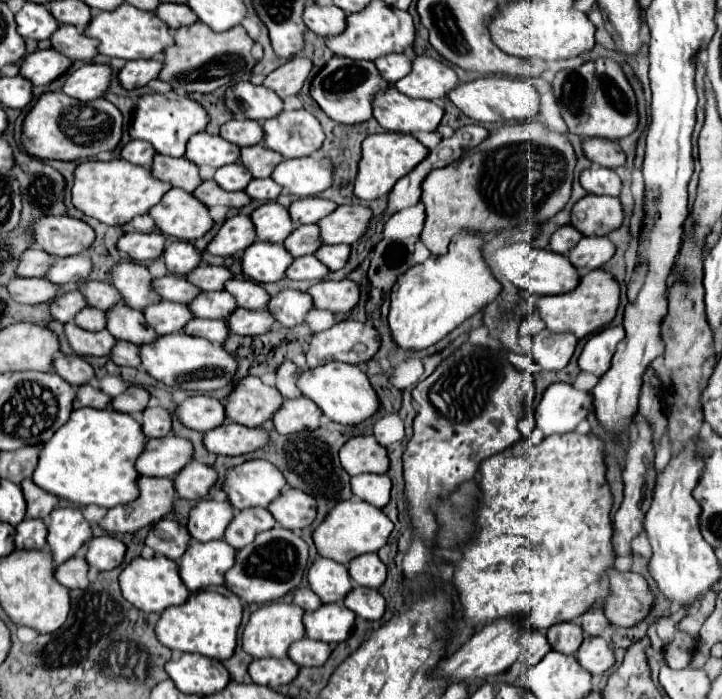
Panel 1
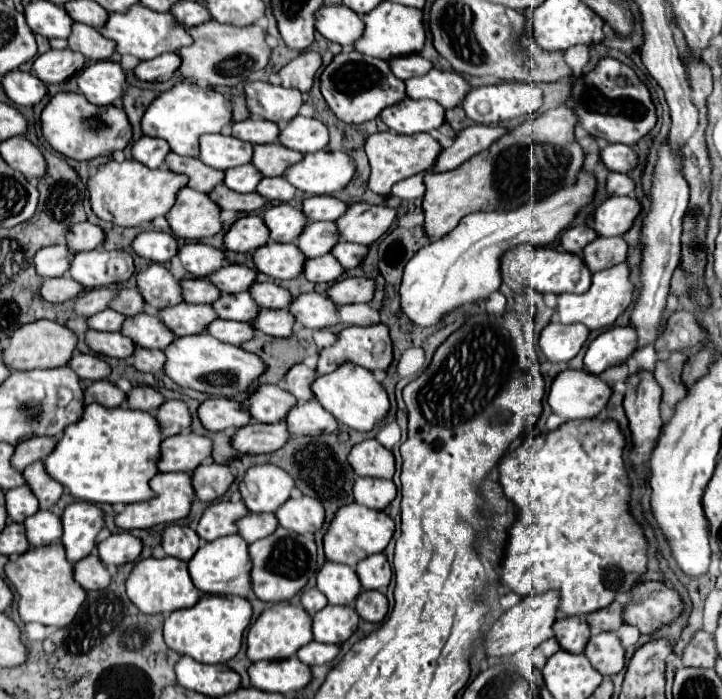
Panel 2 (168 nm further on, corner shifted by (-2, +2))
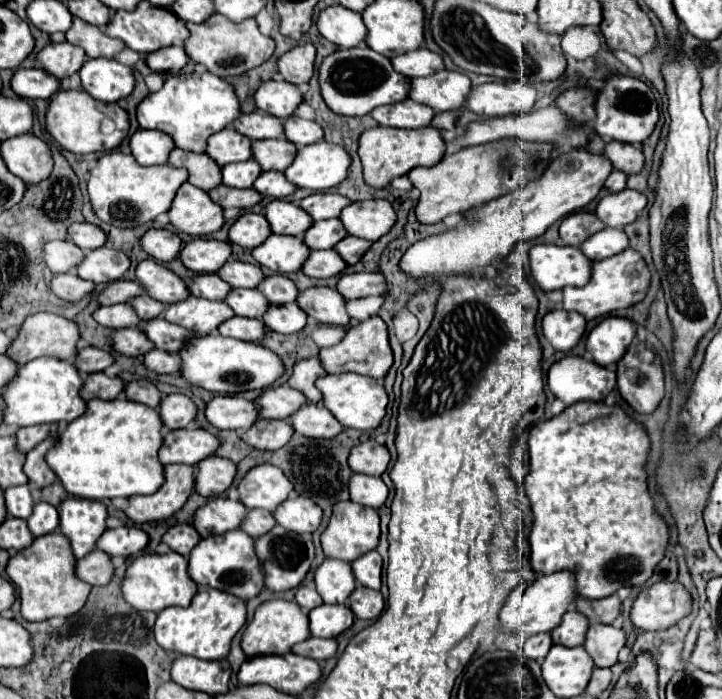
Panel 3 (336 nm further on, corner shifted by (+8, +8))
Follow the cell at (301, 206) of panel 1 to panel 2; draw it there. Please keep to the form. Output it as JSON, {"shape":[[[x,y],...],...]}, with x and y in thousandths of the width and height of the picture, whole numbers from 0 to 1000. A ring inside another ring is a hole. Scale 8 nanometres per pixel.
{"shape":[[[443,279],[443,282],[427,282],[418,288],[418,305],[424,313],[432,316],[465,316],[482,293],[460,279]]]}

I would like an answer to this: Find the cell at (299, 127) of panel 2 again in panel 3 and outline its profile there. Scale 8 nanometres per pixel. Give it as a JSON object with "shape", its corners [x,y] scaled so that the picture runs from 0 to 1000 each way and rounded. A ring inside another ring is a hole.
{"shape":[[[410,165],[393,173],[393,196],[410,207],[429,207],[449,199],[449,187],[438,173],[424,173]]]}

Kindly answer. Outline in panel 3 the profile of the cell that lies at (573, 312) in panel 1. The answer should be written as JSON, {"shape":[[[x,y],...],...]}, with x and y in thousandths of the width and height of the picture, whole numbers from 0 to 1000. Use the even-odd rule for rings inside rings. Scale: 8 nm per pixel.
{"shape":[[[878,356],[848,365],[845,371],[834,371],[823,376],[820,399],[809,411],[781,411],[781,433],[778,439],[787,445],[801,445],[812,456],[825,456],[831,451],[842,451],[853,442],[867,442],[889,431],[900,411],[900,388],[889,365]]]}

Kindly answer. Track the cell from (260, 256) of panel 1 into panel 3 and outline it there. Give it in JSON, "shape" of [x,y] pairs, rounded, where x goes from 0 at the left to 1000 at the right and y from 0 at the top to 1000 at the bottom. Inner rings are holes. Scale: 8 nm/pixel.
{"shape":[[[374,336],[360,353],[349,359],[349,365],[363,382],[377,385],[380,391],[407,391],[418,385],[429,356],[421,351],[418,339]]]}

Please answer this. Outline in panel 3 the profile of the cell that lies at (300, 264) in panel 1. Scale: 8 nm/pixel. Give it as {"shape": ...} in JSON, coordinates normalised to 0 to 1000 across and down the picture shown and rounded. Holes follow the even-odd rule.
{"shape":[[[432,359],[429,368],[424,371],[418,388],[427,396],[438,396],[438,399],[454,399],[463,396],[468,391],[474,391],[479,385],[479,373],[463,359]]]}

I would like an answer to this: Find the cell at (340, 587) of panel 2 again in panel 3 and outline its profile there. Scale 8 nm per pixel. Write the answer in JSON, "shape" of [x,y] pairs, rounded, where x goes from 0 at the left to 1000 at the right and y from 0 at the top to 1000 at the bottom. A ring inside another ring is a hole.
{"shape":[[[452,800],[438,814],[435,831],[449,863],[479,863],[493,840],[485,805],[468,800]]]}

